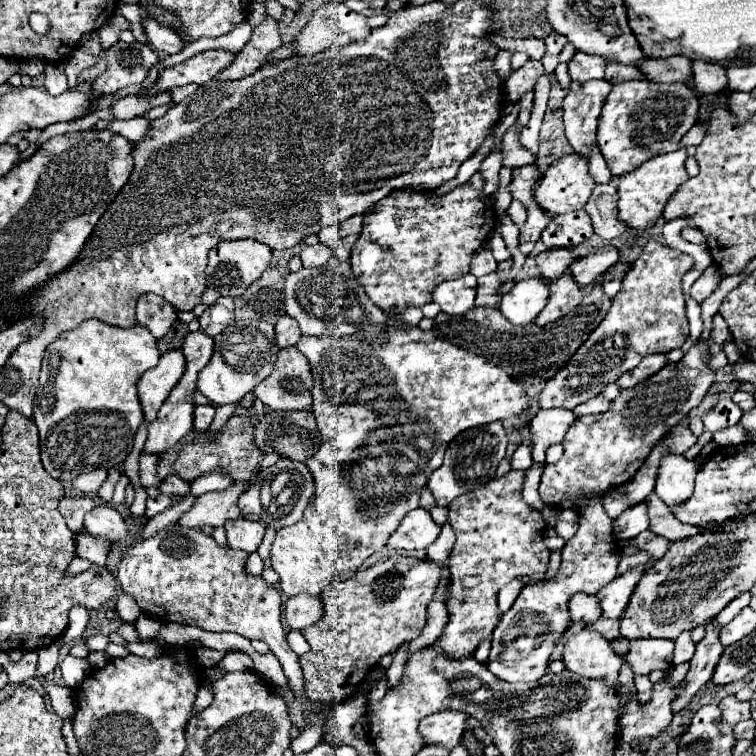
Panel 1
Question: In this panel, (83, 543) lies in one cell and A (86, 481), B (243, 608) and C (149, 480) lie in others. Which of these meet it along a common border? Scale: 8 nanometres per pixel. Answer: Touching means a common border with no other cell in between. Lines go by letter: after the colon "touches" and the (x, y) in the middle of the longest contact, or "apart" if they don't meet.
A: apart
B: touches (102, 537)
C: apart

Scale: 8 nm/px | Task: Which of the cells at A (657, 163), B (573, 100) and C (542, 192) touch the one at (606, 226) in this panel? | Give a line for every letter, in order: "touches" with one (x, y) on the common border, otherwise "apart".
A: touches (621, 220)
B: touches (604, 183)
C: touches (589, 196)

